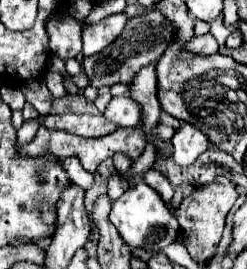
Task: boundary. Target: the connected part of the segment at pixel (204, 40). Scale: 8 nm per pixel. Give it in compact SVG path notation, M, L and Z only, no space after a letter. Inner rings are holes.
M211 34L195 36L195 40L191 40L191 44L187 44L187 48L191 48L191 52L195 52L195 54L205 54L205 56L219 52L219 44Z

